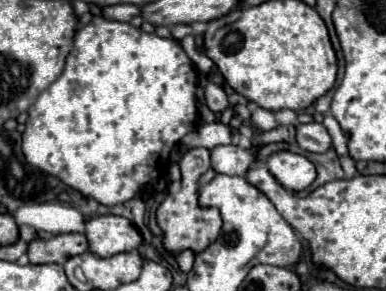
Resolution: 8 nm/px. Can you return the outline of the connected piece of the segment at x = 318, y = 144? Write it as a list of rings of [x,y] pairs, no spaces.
[[[297,124],[297,144],[307,152],[327,152],[333,148],[331,134],[323,124]]]

